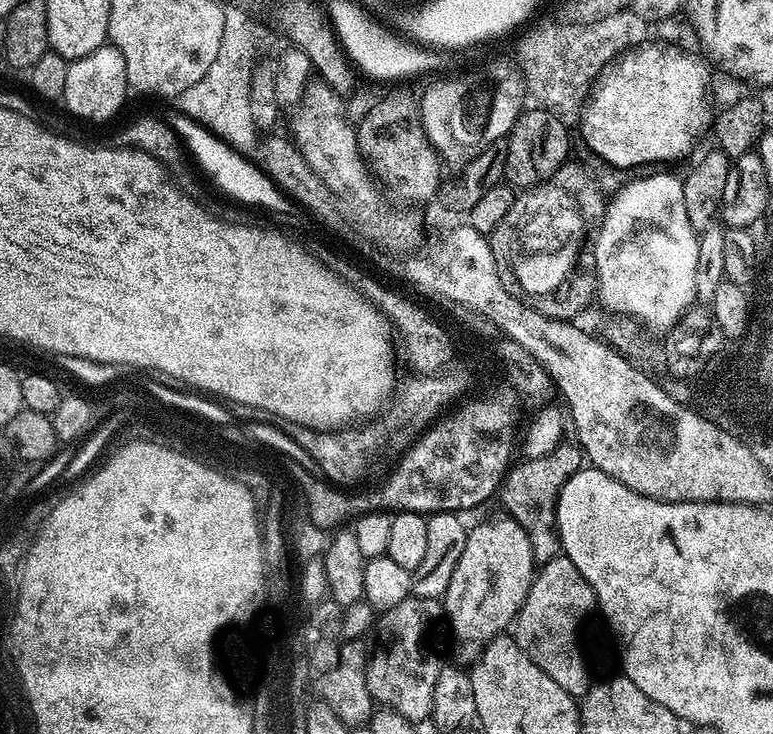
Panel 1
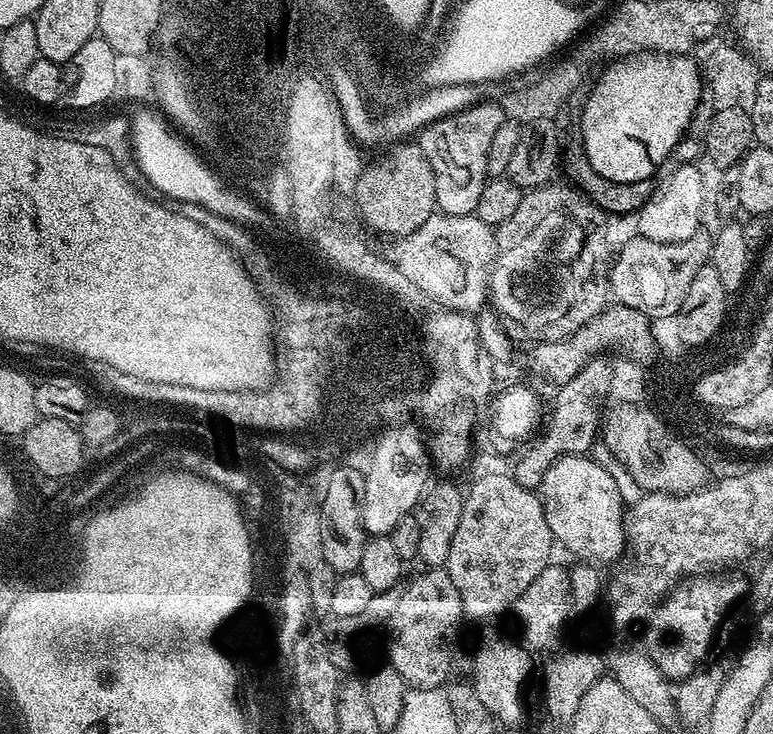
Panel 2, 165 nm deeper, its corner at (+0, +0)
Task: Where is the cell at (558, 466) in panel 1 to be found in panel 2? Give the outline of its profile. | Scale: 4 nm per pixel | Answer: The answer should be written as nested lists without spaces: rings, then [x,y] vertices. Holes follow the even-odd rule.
[[[596,361],[591,368],[586,368],[584,374],[580,374],[558,398],[552,428],[545,428],[539,433],[536,445],[521,458],[516,464],[516,469],[511,469],[510,475],[518,482],[518,486],[539,489],[546,478],[546,470],[554,466],[563,456],[582,456],[591,453],[592,443],[598,440],[597,432],[592,429],[594,424],[594,414],[592,414],[592,404],[588,394],[598,394],[604,392],[608,386],[608,366],[604,361]]]

